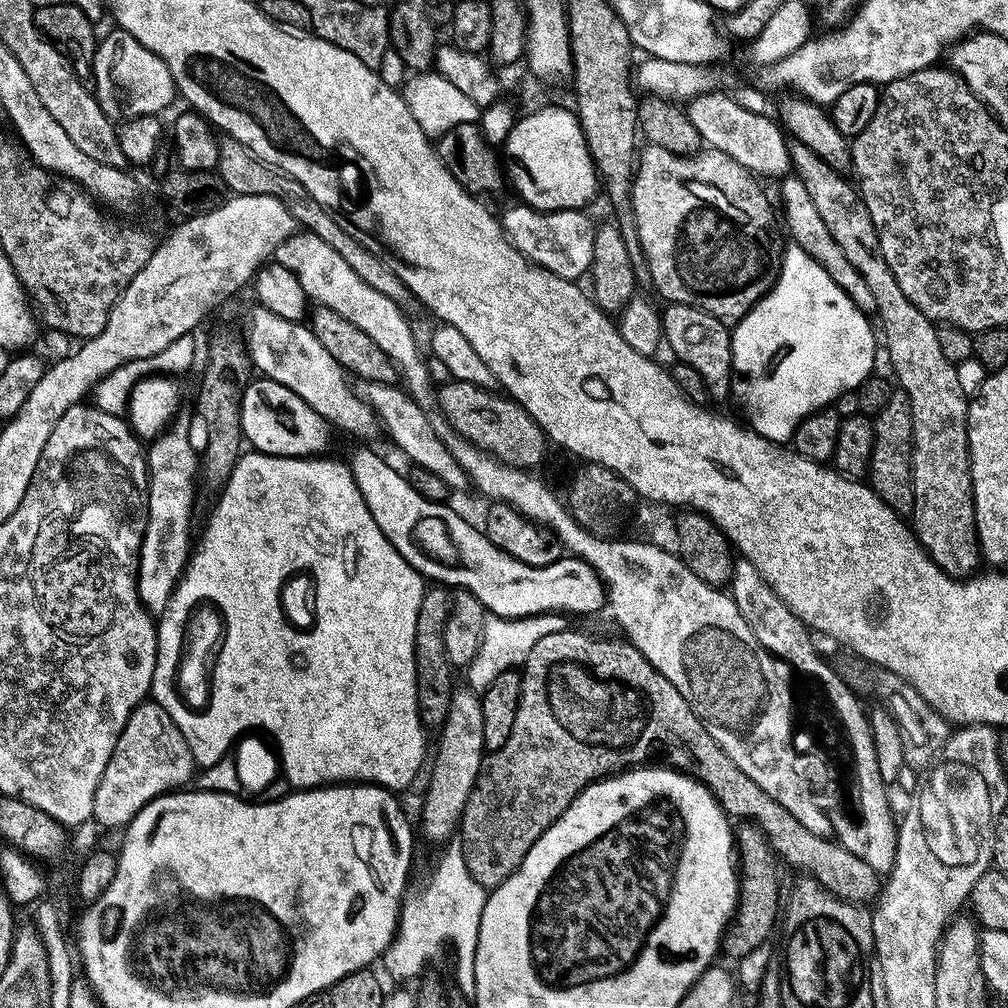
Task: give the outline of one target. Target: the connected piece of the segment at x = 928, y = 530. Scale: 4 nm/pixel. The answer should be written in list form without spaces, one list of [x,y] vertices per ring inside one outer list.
[[[793,143],[790,153],[795,175],[806,186],[806,194],[810,194],[822,222],[826,222],[826,230],[830,230],[830,238],[842,246],[846,262],[850,262],[850,266],[862,274],[872,295],[874,309],[880,315],[880,324],[888,335],[888,360],[896,371],[895,383],[907,398],[912,415],[914,502],[910,527],[930,559],[943,572],[949,576],[963,577],[975,569],[972,567],[976,560],[978,564],[978,545],[968,453],[970,400],[962,390],[962,382],[958,382],[956,365],[946,358],[946,354],[942,354],[942,346],[938,346],[937,325],[906,298],[894,274],[887,268],[877,248],[870,210],[866,210],[857,189],[840,180],[841,173],[806,146]]]

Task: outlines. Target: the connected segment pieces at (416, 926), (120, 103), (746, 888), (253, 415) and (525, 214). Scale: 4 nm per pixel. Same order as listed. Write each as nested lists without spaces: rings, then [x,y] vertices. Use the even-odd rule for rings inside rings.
[[[452,842],[448,846],[437,858],[416,900],[401,903],[400,923],[396,925],[396,936],[384,951],[382,965],[394,979],[412,980],[431,960],[443,954],[449,940],[456,947],[456,984],[472,998],[478,987],[476,947],[486,889],[471,877],[459,843]]]
[[[111,29],[97,43],[94,51],[91,75],[94,78],[93,93],[108,120],[123,123],[134,117],[163,113],[178,93],[169,67],[160,56],[142,46],[128,31]]]
[[[739,821],[734,830],[734,842],[738,853],[739,872],[737,905],[721,940],[721,951],[723,955],[739,960],[769,941],[768,936],[780,914],[782,892],[780,896],[776,868],[778,858],[761,828],[752,821]]]
[[[261,377],[249,381],[241,393],[240,429],[245,441],[249,441],[255,451],[278,457],[311,457],[323,453],[320,451],[328,442],[330,426],[288,387]]]
[[[517,203],[517,208],[508,208],[502,215],[504,233],[526,259],[550,270],[567,280],[579,281],[580,275],[587,273],[592,267],[594,258],[594,220],[584,216],[583,211],[539,212],[527,204]]]

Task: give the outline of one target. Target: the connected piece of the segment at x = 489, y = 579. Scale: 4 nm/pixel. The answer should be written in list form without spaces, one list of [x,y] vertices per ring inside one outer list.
[[[360,448],[348,460],[352,469],[352,477],[371,517],[377,522],[378,528],[386,535],[398,554],[406,559],[412,569],[427,581],[457,588],[474,594],[482,602],[485,611],[493,616],[508,619],[520,619],[526,616],[547,614],[592,614],[605,609],[607,593],[604,583],[596,571],[585,560],[573,556],[561,556],[545,567],[531,567],[528,563],[518,562],[517,559],[498,550],[490,542],[483,529],[470,524],[462,515],[448,507],[447,503],[423,498],[412,486],[407,477],[398,472],[378,453]]]

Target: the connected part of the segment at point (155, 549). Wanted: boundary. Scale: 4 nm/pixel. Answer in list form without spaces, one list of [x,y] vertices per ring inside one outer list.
[[[179,422],[173,423],[171,427],[163,431],[159,436],[151,441],[146,448],[146,459],[148,462],[148,521],[146,522],[146,530],[142,538],[142,546],[140,547],[140,564],[136,568],[136,592],[140,595],[140,603],[144,605],[149,613],[159,614],[164,611],[168,604],[168,599],[172,597],[172,592],[176,589],[176,583],[180,581],[184,574],[185,567],[190,559],[190,553],[194,548],[194,536],[192,540],[192,507],[196,504],[196,484],[198,488],[198,448],[188,441],[188,432]]]

